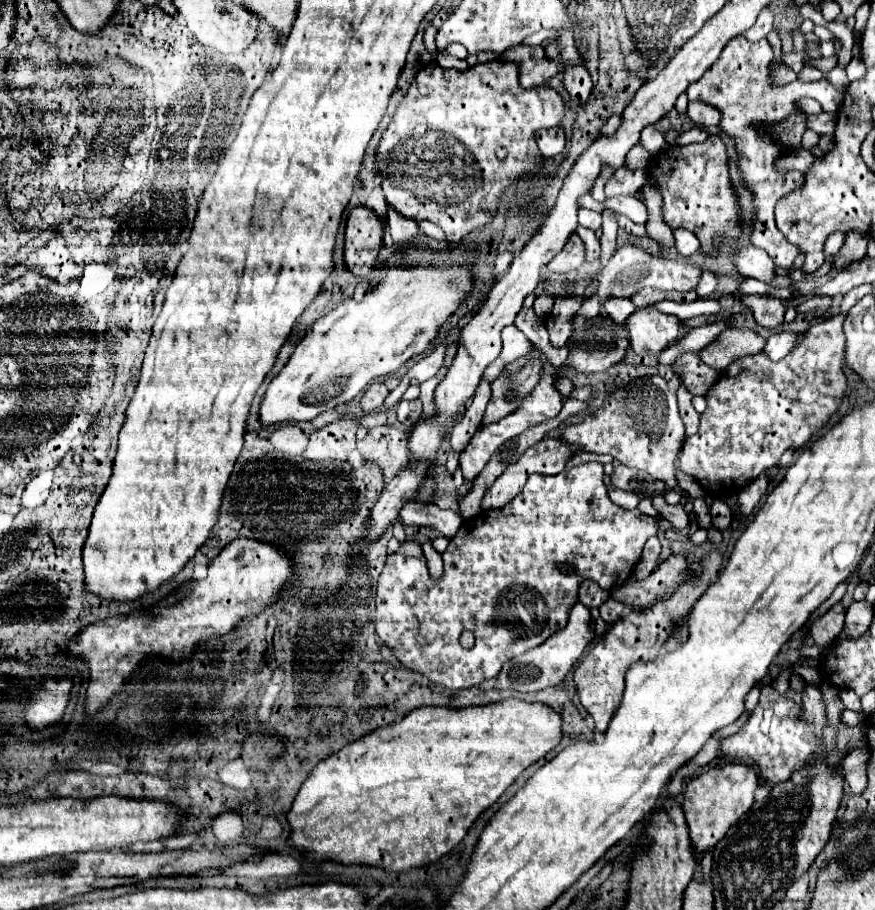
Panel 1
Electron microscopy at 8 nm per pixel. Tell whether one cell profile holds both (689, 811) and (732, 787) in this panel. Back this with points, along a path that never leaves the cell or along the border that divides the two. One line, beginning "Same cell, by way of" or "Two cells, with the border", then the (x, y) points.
Same cell, by way of (734, 790)

